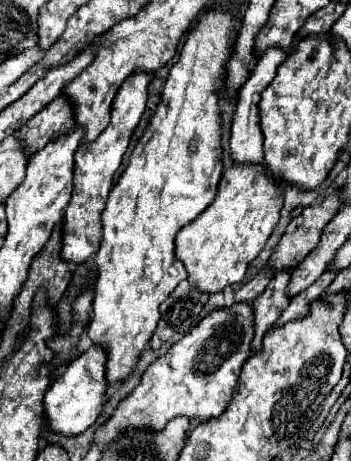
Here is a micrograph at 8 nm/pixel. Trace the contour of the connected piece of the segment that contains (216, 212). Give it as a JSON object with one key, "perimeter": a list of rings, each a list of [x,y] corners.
{"perimeter":[[[233,166],[219,180],[217,196],[211,206],[187,224],[175,240],[175,256],[183,262],[189,282],[203,294],[217,294],[225,286],[243,280],[253,258],[263,250],[271,236],[283,196],[277,180],[261,166]]]}

